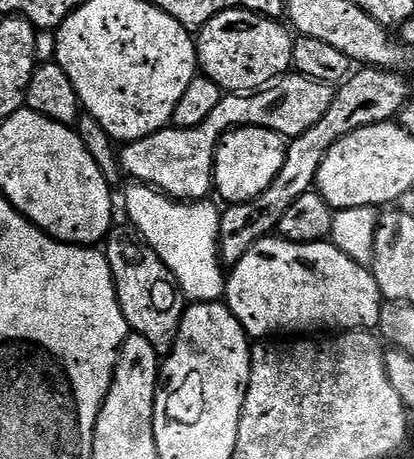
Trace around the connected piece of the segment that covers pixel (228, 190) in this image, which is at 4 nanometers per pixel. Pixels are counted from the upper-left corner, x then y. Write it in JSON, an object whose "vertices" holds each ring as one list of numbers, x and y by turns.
{"vertices":[[246,125,225,133,220,139,220,144,216,146,215,192,220,192,228,203,253,201,271,185,278,171,282,169,285,148,285,138,272,129]]}

